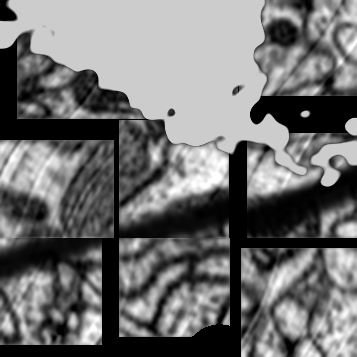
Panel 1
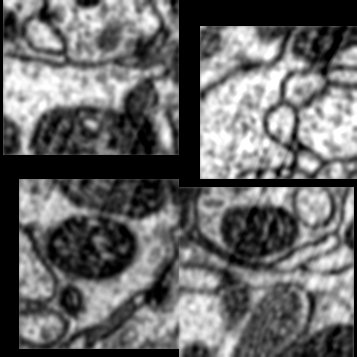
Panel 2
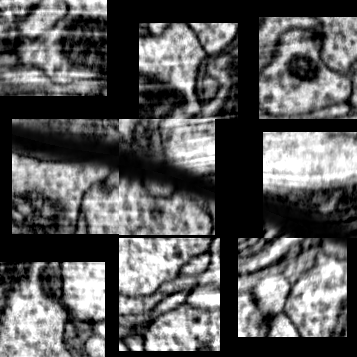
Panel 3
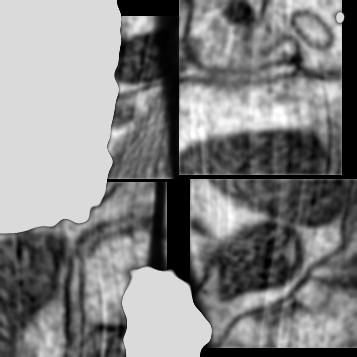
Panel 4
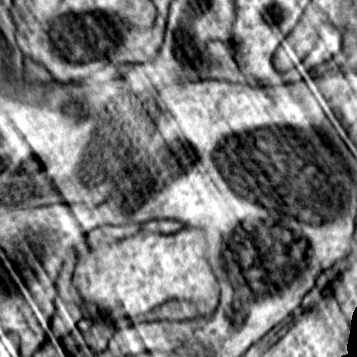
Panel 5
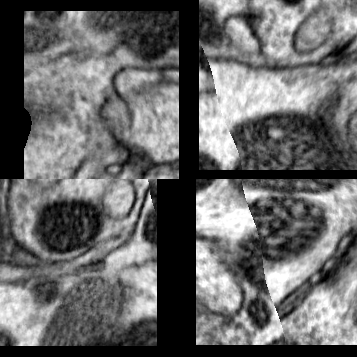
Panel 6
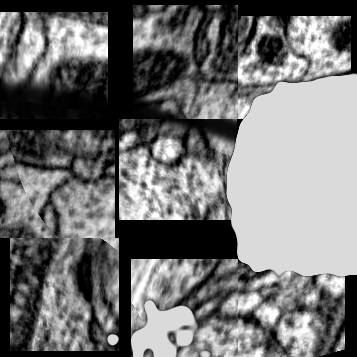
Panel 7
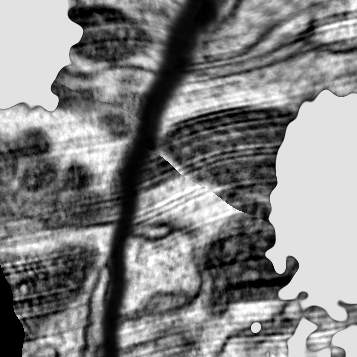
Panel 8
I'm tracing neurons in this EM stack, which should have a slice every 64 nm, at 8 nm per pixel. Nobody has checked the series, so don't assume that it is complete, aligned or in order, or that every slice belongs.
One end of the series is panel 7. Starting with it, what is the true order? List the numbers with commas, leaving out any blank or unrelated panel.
7, 3, 1, 4, 8, 5, 6, 2

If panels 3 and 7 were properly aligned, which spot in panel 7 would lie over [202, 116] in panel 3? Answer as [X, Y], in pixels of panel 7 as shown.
[190, 77]

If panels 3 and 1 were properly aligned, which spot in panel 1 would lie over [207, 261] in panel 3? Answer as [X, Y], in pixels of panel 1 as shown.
[224, 236]

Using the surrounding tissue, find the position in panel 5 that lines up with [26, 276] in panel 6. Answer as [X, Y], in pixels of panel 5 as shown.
[47, 96]

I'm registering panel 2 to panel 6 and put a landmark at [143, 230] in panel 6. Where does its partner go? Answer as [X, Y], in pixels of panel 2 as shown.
[345, 237]

